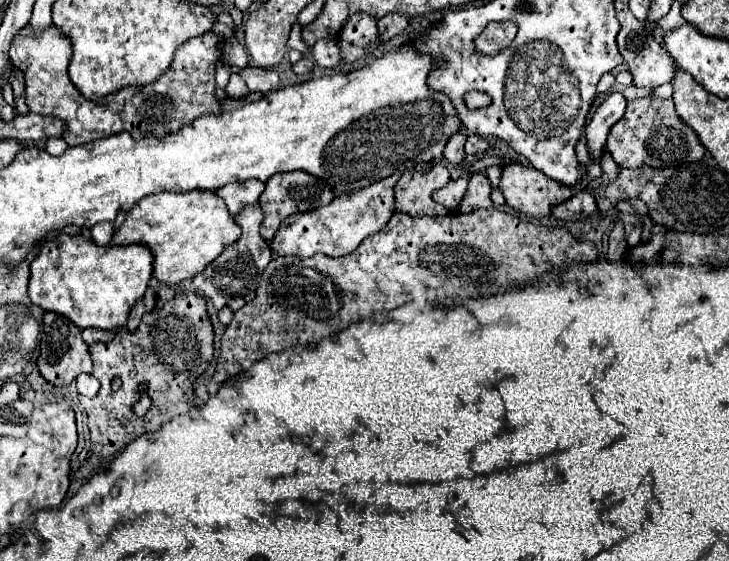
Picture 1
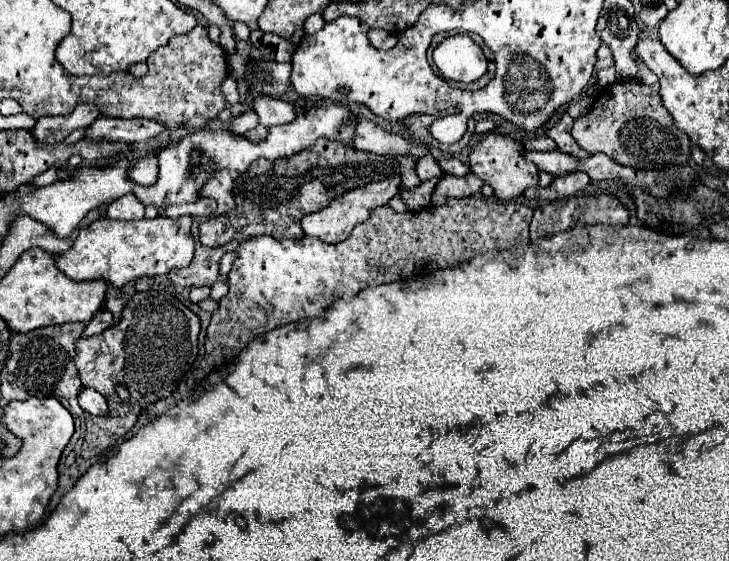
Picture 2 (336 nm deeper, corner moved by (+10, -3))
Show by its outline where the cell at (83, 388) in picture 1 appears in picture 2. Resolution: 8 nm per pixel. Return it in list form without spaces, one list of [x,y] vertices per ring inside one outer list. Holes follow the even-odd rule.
[[[84,388],[78,396],[78,402],[80,402],[80,408],[92,416],[104,416],[108,414],[108,404],[106,404],[106,398],[92,390],[92,388]]]

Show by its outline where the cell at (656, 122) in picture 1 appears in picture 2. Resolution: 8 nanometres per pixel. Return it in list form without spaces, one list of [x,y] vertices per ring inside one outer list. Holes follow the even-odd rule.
[[[638,80],[606,86],[590,112],[574,120],[572,136],[586,152],[602,152],[630,168],[666,168],[686,164],[690,158],[688,134],[676,128],[670,112],[664,108],[658,84],[646,86]]]

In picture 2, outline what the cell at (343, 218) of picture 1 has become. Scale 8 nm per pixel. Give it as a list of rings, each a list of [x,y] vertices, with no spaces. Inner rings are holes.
[[[394,176],[392,180],[384,180],[384,182],[372,182],[366,186],[360,186],[356,190],[346,192],[344,196],[334,198],[334,202],[330,202],[328,208],[324,208],[322,212],[314,212],[310,216],[304,216],[302,220],[302,228],[308,236],[314,236],[326,244],[338,244],[342,240],[346,240],[352,232],[352,228],[360,222],[364,222],[370,214],[372,208],[376,206],[384,206],[388,204],[388,200],[392,200],[400,190],[400,176]]]

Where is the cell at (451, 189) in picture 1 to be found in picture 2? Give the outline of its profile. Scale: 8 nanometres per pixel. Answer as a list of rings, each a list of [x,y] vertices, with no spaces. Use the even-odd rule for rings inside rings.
[[[426,180],[422,184],[418,184],[416,188],[400,188],[400,196],[402,196],[402,202],[408,206],[410,212],[416,212],[416,210],[422,210],[422,208],[428,208],[430,206],[430,194],[434,190],[434,186],[438,184],[438,180]]]

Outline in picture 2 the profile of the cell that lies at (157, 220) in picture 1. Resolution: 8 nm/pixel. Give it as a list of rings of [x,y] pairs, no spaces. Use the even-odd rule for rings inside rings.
[[[156,216],[154,220],[112,220],[100,218],[80,230],[74,246],[56,256],[56,266],[74,282],[84,280],[106,280],[108,284],[122,288],[130,280],[142,276],[168,274],[172,268],[186,268],[194,256],[194,240],[190,236],[192,218],[184,216],[178,220]]]

